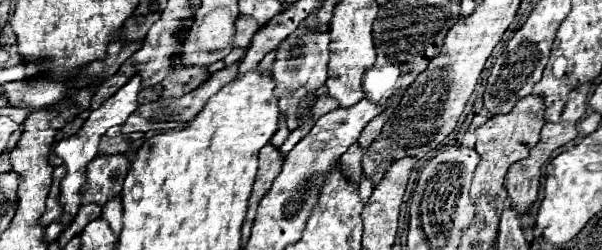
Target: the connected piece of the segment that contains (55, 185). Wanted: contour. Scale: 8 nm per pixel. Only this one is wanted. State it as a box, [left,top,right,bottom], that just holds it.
[40,166,62,226]

